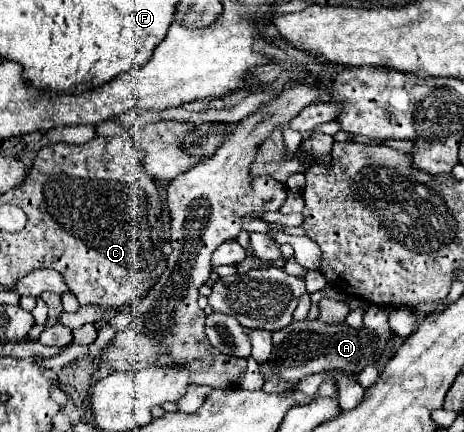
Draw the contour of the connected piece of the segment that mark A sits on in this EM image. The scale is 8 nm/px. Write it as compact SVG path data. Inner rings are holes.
M300 320L272 334L274 352L268 362L260 366L264 378L286 378L300 380L304 376L324 372L324 370L344 370L360 372L368 364L374 364L374 350L378 344L378 334L368 328L352 328L346 322L326 324L322 320Z

